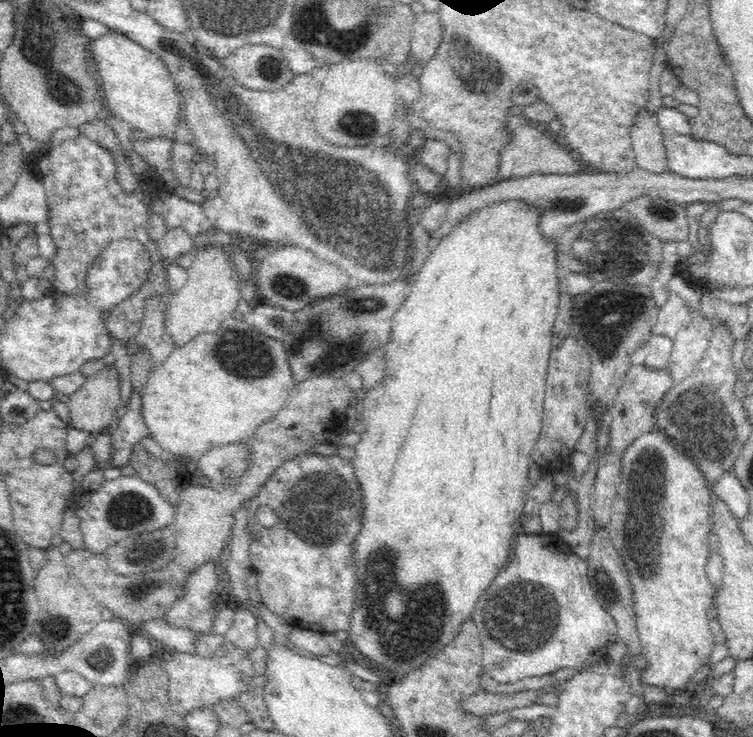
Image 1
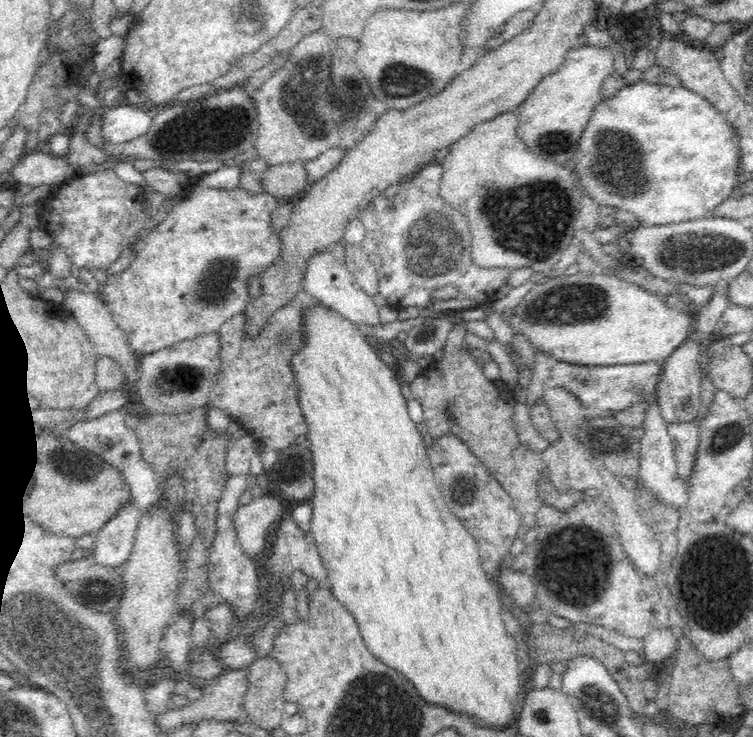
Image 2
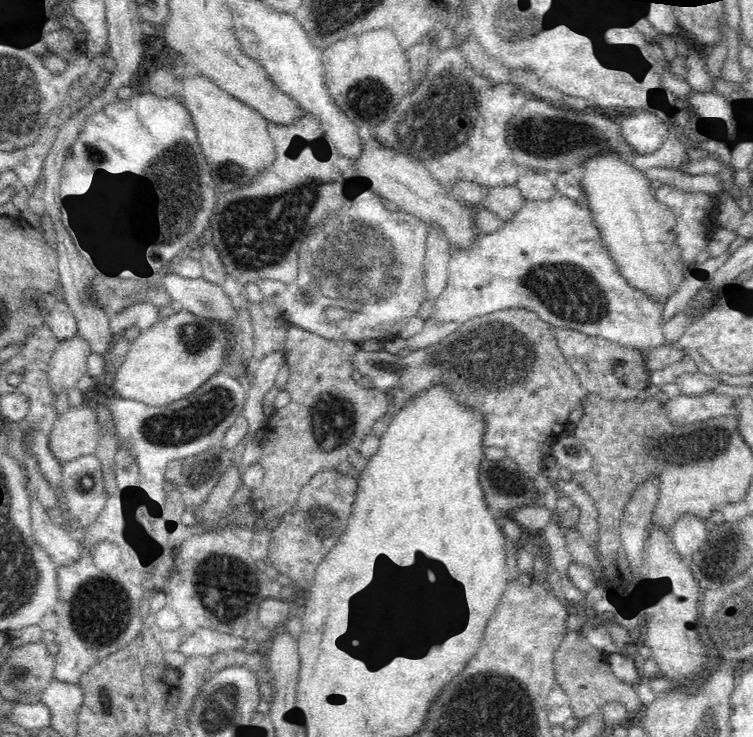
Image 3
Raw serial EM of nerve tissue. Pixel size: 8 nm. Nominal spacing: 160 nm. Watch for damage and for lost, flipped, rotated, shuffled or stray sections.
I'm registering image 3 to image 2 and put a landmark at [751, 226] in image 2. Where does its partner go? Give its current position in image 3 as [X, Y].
[57, 275]

